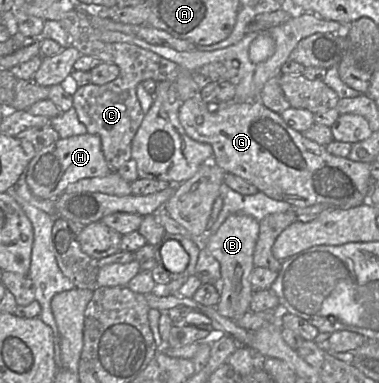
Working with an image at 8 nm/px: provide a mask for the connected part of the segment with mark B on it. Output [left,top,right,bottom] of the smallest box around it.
[203,214,259,321]

